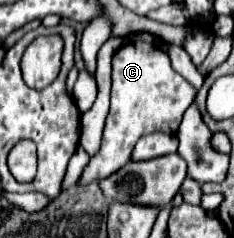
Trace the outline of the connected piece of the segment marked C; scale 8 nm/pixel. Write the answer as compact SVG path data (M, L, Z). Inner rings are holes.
M126 42L112 56L112 94L110 94L110 112L106 116L102 148L96 156L90 158L88 166L82 172L80 182L90 184L98 182L120 170L130 158L136 142L152 132L176 134L182 114L194 102L196 90L172 70L168 54L148 42Z

